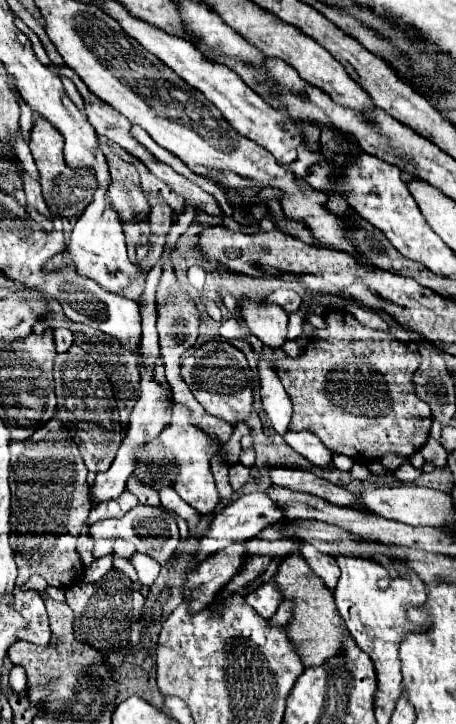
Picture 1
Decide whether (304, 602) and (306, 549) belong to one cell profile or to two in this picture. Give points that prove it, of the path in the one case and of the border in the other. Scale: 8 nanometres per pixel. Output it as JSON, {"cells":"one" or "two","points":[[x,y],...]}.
{"cells":"two","points":[[299,555],[307,561],[307,564],[311,567],[311,570],[315,572],[317,576],[320,576],[320,579],[323,579],[323,582],[333,591]]}

